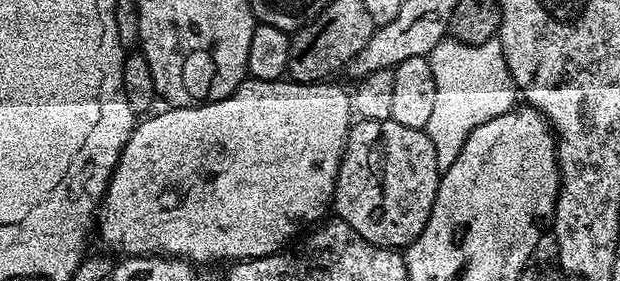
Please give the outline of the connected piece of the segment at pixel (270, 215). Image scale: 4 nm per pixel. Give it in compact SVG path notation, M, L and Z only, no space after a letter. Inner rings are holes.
M247 77L226 99L215 103L202 103L199 107L170 107L159 115L147 114L135 126L128 137L126 148L118 155L114 176L106 187L106 198L100 204L96 231L102 234L102 239L108 246L123 251L121 254L126 257L160 255L185 259L191 265L199 265L198 263L214 263L217 259L249 261L278 254L291 242L289 239L301 229L302 223L317 224L323 218L321 215L331 210L334 201L336 177L346 148L346 138L350 135L352 126L352 99L347 92L345 95L340 88L333 87L332 84L330 81L296 83L285 78L264 81Z

